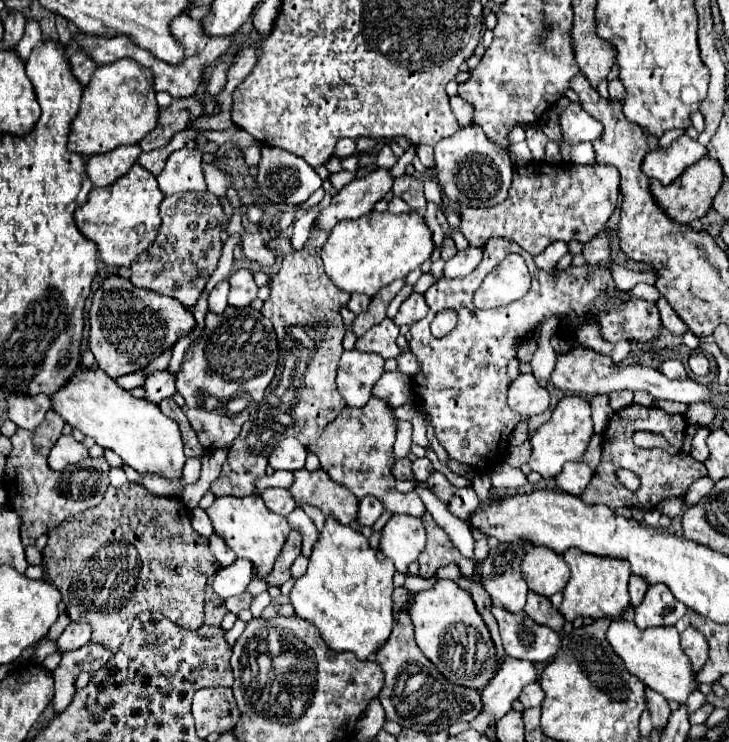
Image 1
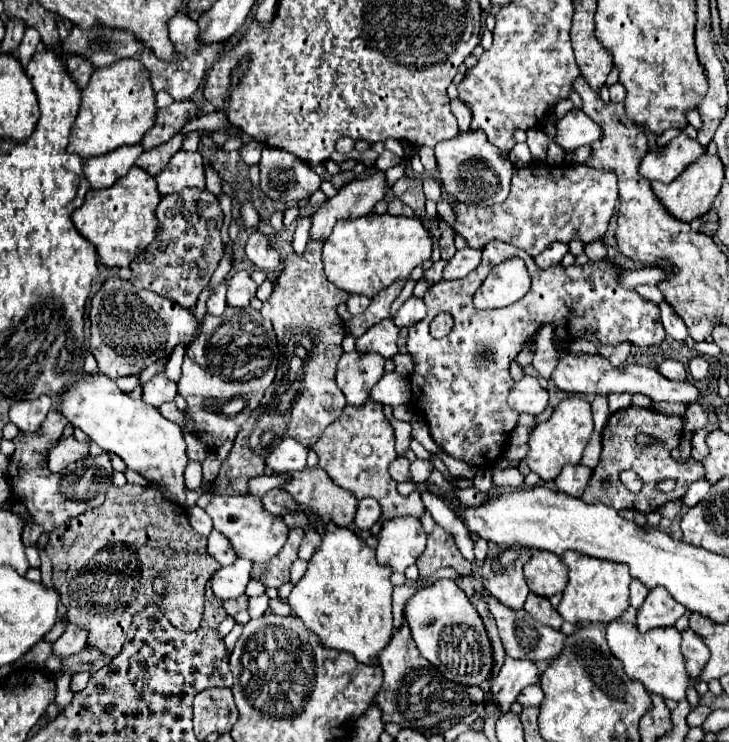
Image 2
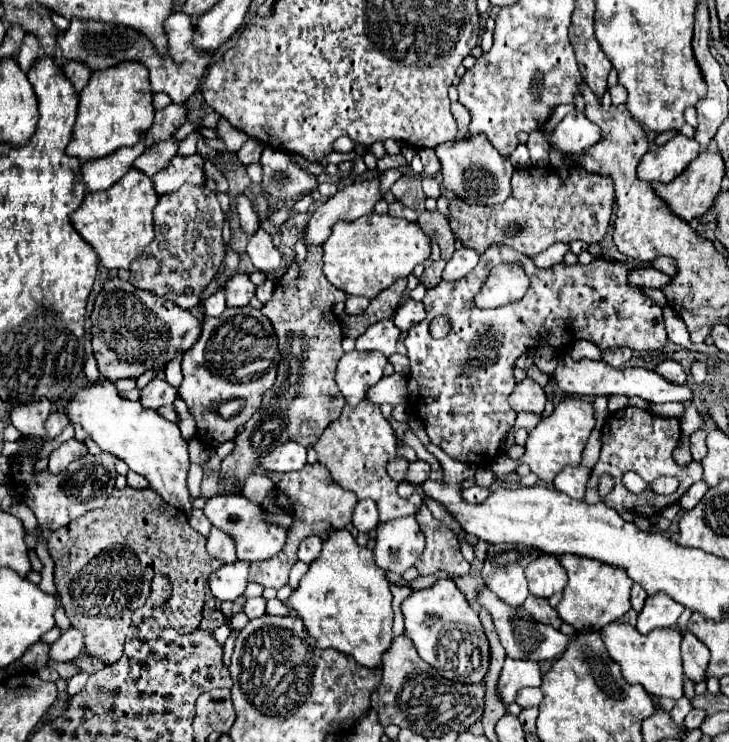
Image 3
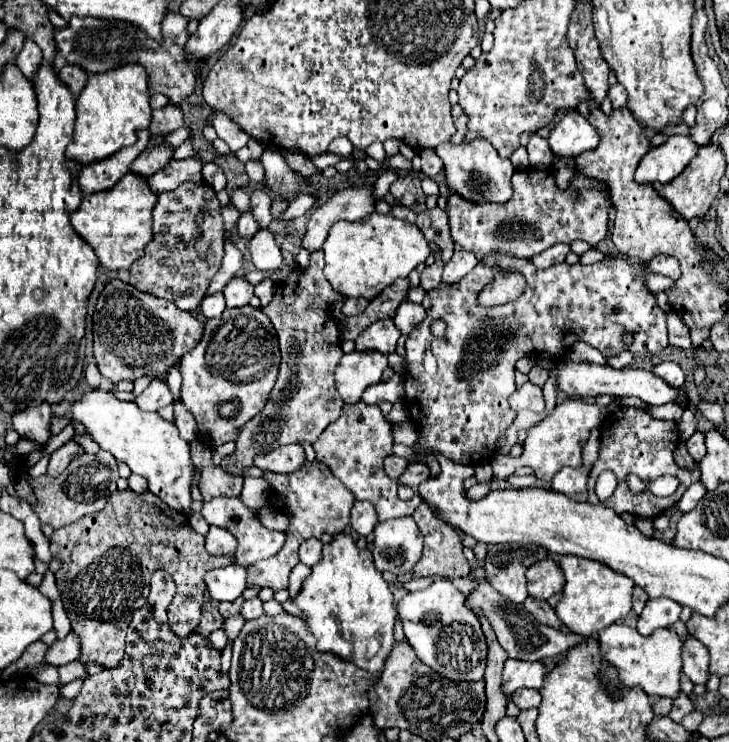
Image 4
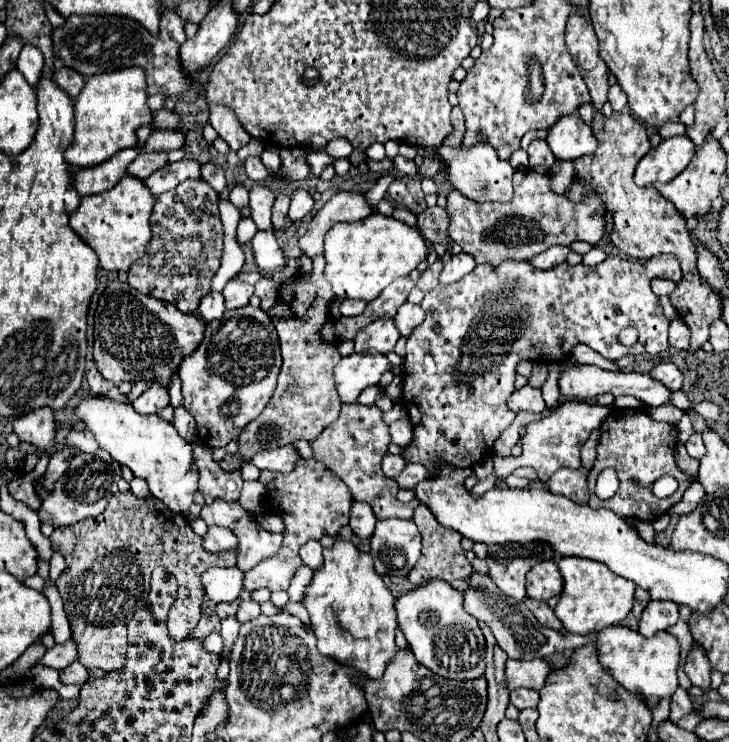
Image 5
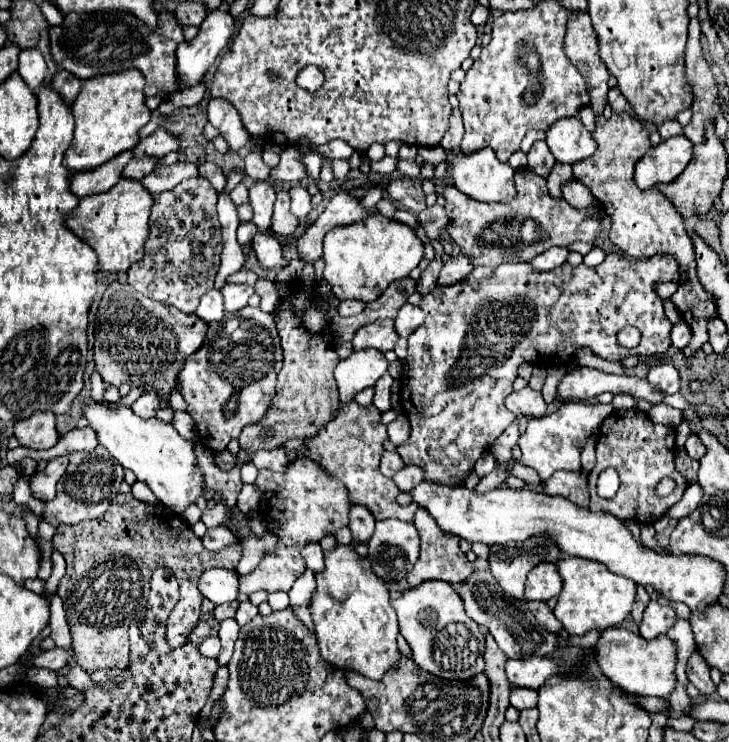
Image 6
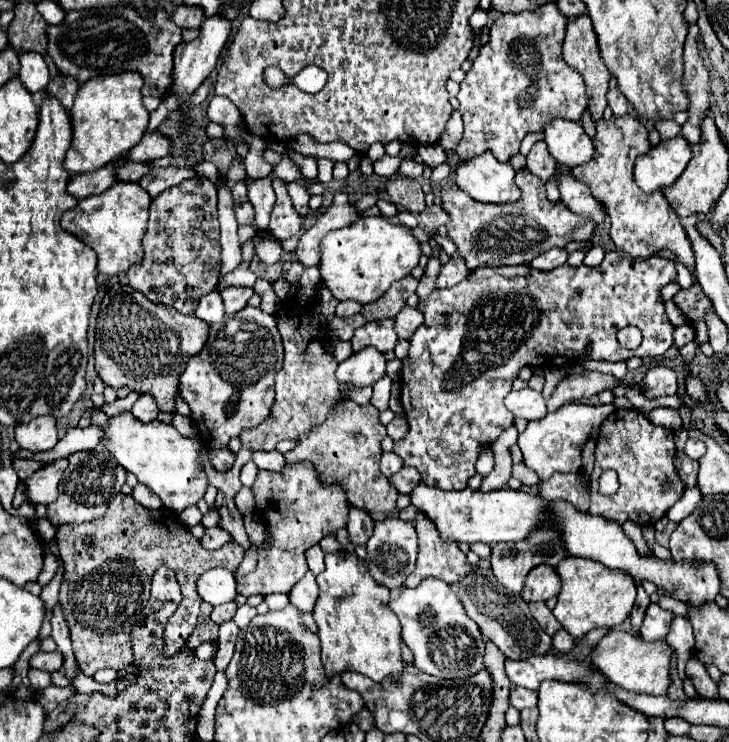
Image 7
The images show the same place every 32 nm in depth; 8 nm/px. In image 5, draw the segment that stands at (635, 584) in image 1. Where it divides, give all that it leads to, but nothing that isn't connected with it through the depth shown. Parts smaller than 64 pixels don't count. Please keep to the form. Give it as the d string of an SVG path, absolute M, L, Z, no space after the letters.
M636 588L636 594L634 594L634 608L632 608L632 614L636 616L636 618L640 618L640 614L642 614L642 610L644 610L644 606L650 602L650 596L648 596L648 592L644 592L642 588Z

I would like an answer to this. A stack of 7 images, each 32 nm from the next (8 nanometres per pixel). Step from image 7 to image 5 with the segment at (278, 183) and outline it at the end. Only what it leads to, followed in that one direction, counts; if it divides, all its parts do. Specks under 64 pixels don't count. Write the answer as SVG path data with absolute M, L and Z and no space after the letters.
M284 192L278 193L272 207L272 224L274 226L288 228L292 224L292 220L286 218L288 206L290 206L290 196L286 196Z

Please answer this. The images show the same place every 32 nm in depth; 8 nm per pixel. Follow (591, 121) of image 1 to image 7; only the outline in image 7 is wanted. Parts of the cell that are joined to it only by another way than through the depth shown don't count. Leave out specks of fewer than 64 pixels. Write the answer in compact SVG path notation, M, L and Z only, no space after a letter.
M556 118L544 128L544 134L544 142L558 164L574 168L588 162L594 154L594 142L580 122Z

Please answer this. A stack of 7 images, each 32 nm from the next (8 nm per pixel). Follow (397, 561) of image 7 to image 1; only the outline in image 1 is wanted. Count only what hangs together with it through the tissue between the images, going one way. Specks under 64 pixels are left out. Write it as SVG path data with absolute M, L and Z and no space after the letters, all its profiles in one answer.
M394 514L382 530L380 558L394 560L396 570L406 574L408 564L418 558L424 544L426 532L422 520L408 514Z

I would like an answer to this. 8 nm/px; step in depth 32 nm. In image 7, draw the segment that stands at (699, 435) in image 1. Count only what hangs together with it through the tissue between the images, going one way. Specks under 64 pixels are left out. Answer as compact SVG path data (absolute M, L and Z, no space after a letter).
M688 438L684 452L686 452L686 456L690 456L690 458L694 458L694 460L700 460L700 458L704 456L706 448L704 448L704 442L700 442L700 440L696 440L696 438Z

